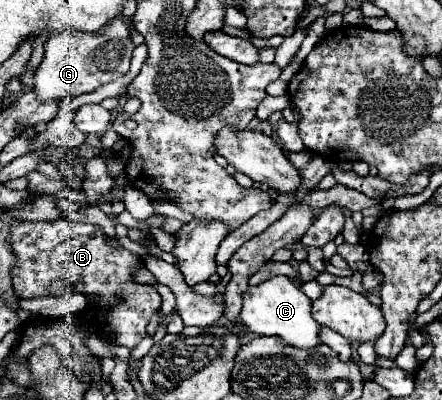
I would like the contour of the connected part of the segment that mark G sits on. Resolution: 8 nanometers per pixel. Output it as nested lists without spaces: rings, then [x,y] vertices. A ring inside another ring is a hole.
[[[118,17],[102,33],[58,33],[48,37],[44,45],[44,61],[34,73],[34,93],[38,101],[68,101],[82,93],[92,93],[98,87],[128,73],[134,45],[130,41],[128,25]]]

